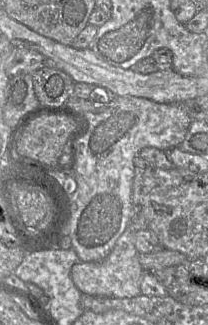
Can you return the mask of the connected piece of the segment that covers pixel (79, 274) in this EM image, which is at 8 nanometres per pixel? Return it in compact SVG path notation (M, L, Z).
M126 229L117 239L110 254L97 262L78 262L71 268L71 279L83 295L109 298L133 298L141 294L140 284L144 274L135 247L135 232Z

